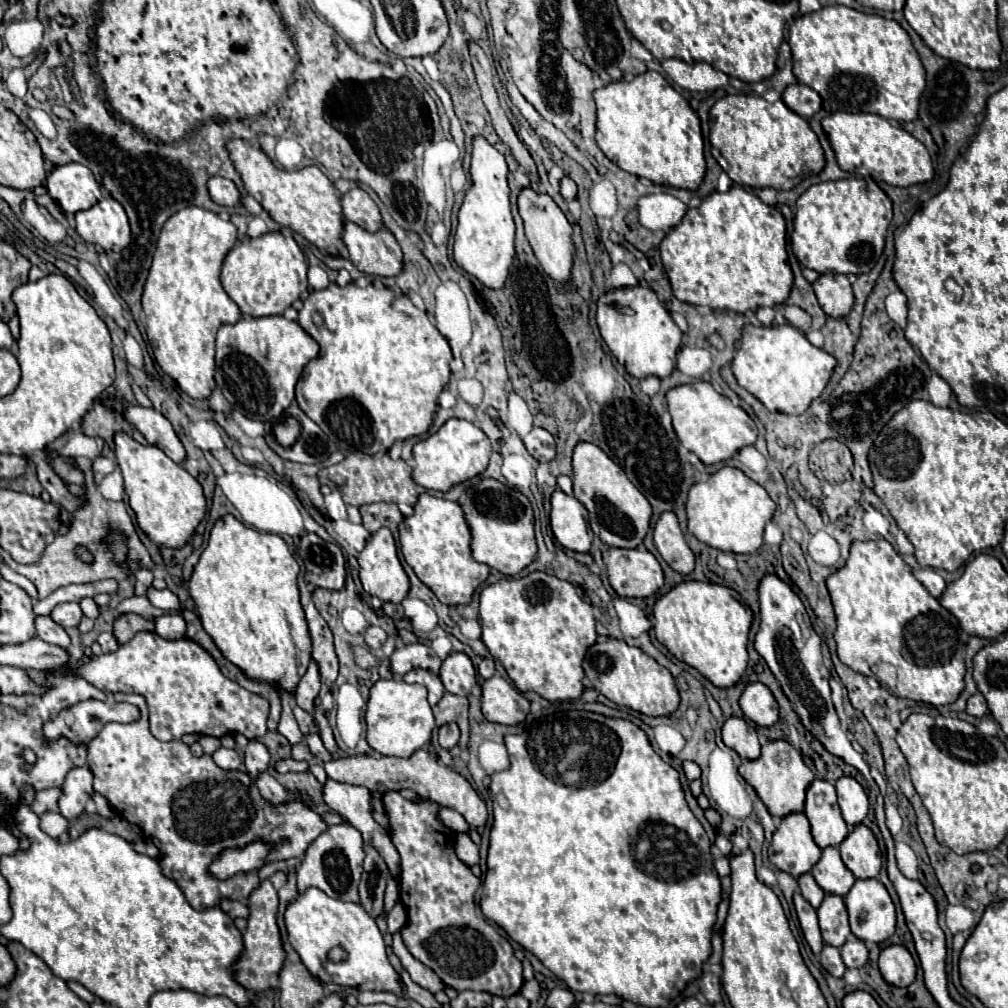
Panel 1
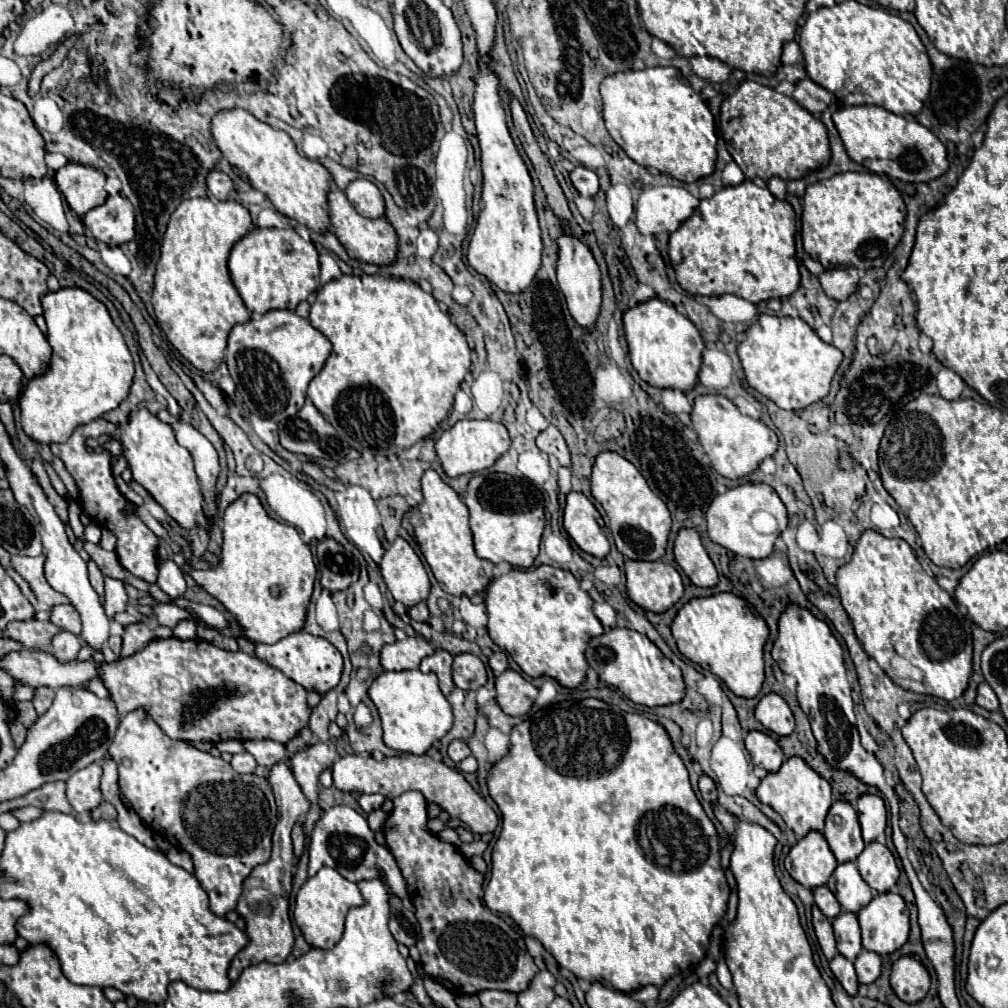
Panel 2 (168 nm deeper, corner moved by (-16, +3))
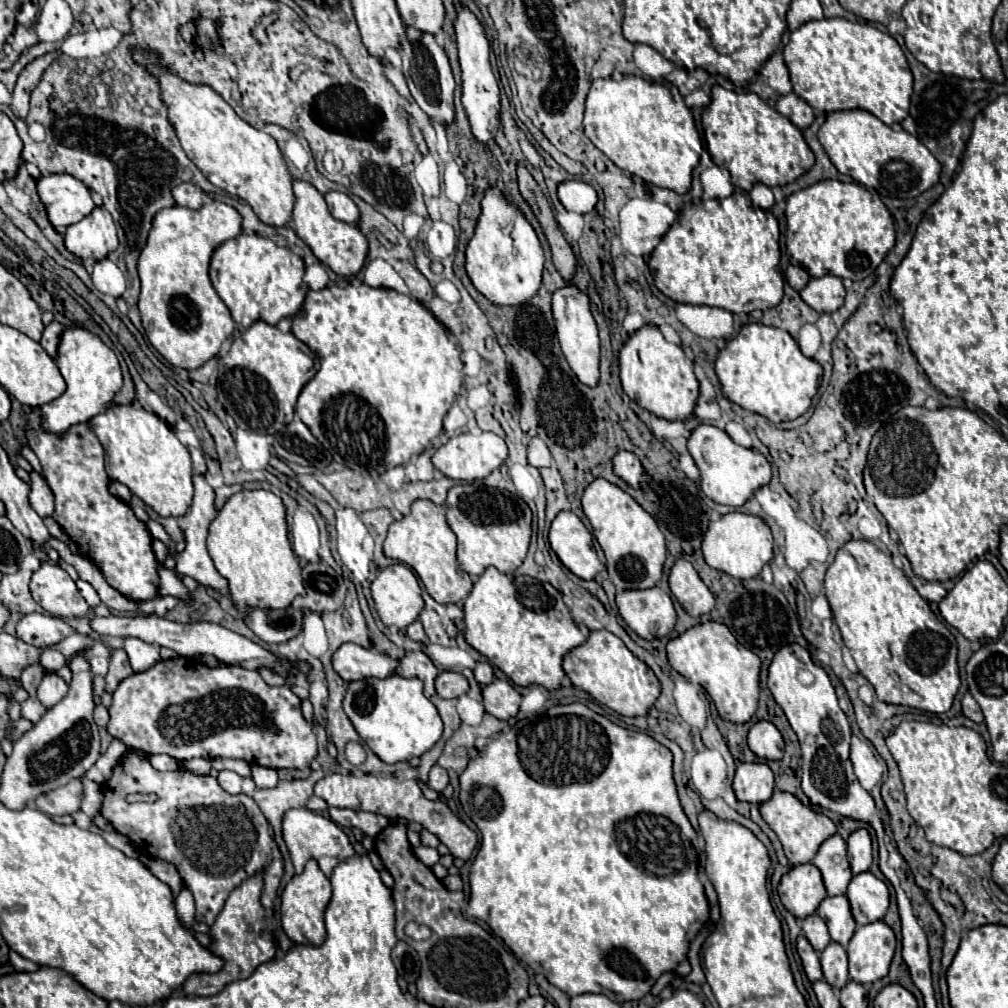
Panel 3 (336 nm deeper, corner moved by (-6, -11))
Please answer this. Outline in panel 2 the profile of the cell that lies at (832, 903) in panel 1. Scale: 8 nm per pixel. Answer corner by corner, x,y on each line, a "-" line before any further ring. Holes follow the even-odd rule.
842,910
834,920
834,934
836,934
836,946
838,952
844,954
848,960
854,960
862,952
862,942
860,942
860,924
856,922
854,912

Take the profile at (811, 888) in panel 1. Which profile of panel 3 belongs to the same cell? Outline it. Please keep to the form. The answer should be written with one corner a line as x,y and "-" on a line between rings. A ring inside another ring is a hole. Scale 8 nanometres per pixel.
818,914
808,916
802,924
802,932
806,936
806,940
812,944
812,948
816,952
822,952
828,944
830,944
830,934
826,924
822,924
822,920
818,920

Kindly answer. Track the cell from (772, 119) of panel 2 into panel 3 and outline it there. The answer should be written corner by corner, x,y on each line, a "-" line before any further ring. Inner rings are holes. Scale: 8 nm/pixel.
712,86
712,100
702,112
702,128
712,162
728,170
730,182
746,192
756,182
770,188
794,182
814,164
814,154
802,132
754,92
738,94
722,86

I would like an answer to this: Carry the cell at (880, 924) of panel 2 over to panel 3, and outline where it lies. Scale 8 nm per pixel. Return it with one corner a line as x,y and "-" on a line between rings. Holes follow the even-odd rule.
884,922
856,928
846,946
850,962
850,978
862,986
882,980
888,974
896,948
896,936

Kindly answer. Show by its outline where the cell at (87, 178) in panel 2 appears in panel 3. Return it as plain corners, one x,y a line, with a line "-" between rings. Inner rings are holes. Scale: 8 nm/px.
46,174
36,182
36,190
50,224
60,234
96,208
90,190
70,174

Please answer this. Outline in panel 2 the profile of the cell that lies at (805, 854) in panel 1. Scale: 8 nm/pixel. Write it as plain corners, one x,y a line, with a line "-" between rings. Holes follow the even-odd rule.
810,830
792,846
784,866
796,882
814,890
816,886
828,882
832,870
838,866
838,860
822,832

